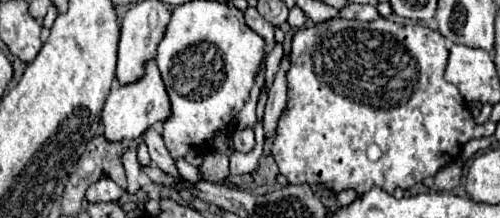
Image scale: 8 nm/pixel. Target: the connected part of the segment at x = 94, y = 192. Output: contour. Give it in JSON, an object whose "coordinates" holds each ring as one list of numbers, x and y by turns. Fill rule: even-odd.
{"coordinates":[[101,178,93,186,87,188,85,202,119,202,123,198,123,188,119,188,113,180]]}

